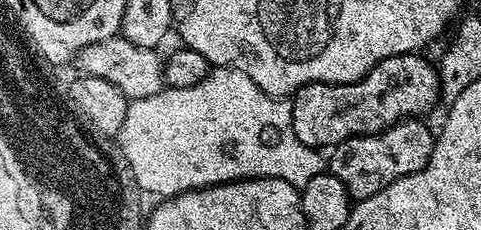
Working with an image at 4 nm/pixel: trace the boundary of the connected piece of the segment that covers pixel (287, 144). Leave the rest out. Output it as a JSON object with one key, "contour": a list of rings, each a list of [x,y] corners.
{"contour":[[[214,67],[210,74],[204,77],[204,81],[200,81],[200,85],[192,85],[192,89],[163,89],[152,97],[133,100],[126,108],[122,136],[123,152],[130,156],[132,170],[138,171],[138,178],[142,179],[142,184],[152,189],[161,189],[167,197],[182,195],[185,191],[196,191],[200,187],[215,187],[217,183],[233,183],[235,179],[279,179],[288,181],[288,185],[300,189],[308,185],[312,177],[323,174],[328,167],[327,156],[321,150],[306,147],[296,137],[296,129],[292,125],[291,100],[264,93],[258,88],[256,81],[252,81],[252,77],[237,71],[235,67]]]}

